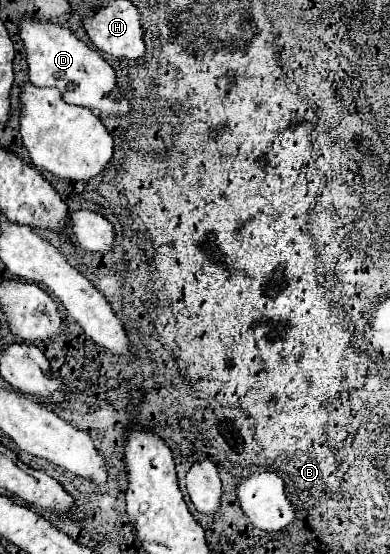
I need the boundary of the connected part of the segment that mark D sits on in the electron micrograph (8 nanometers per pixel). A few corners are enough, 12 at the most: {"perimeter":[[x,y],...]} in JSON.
{"perimeter":[[20,21],[28,77],[124,117],[116,71],[70,29]]}

